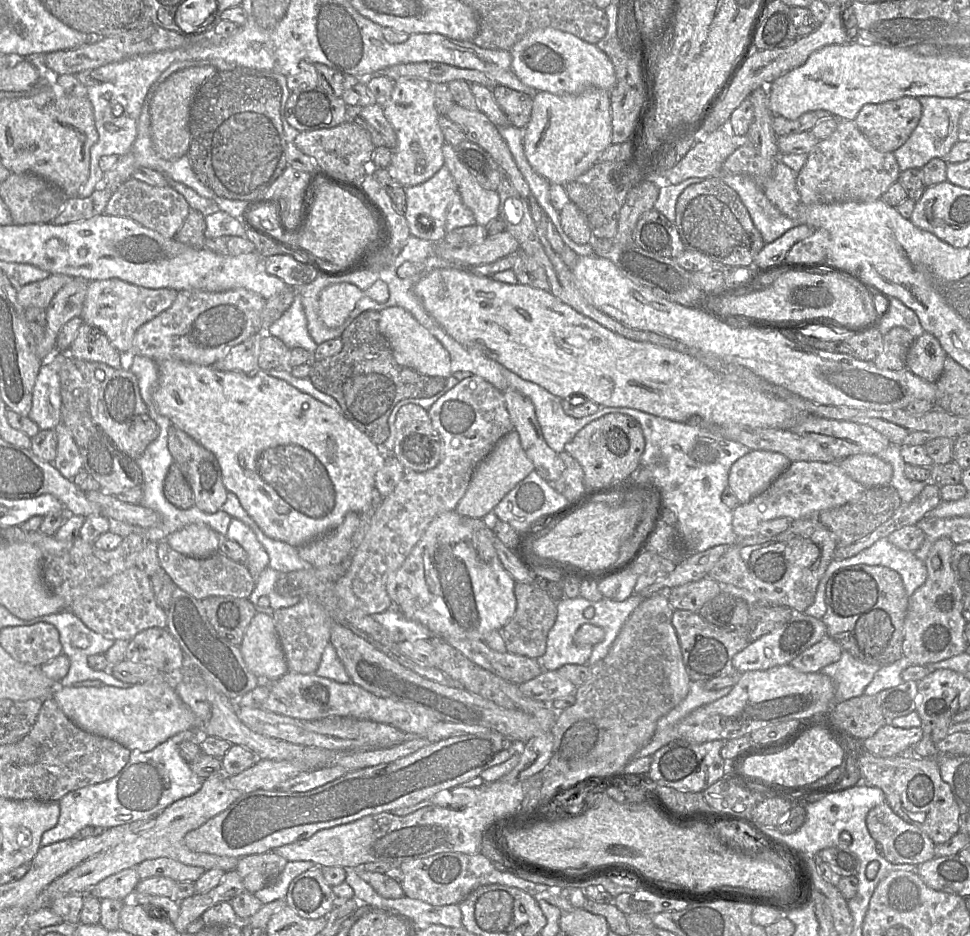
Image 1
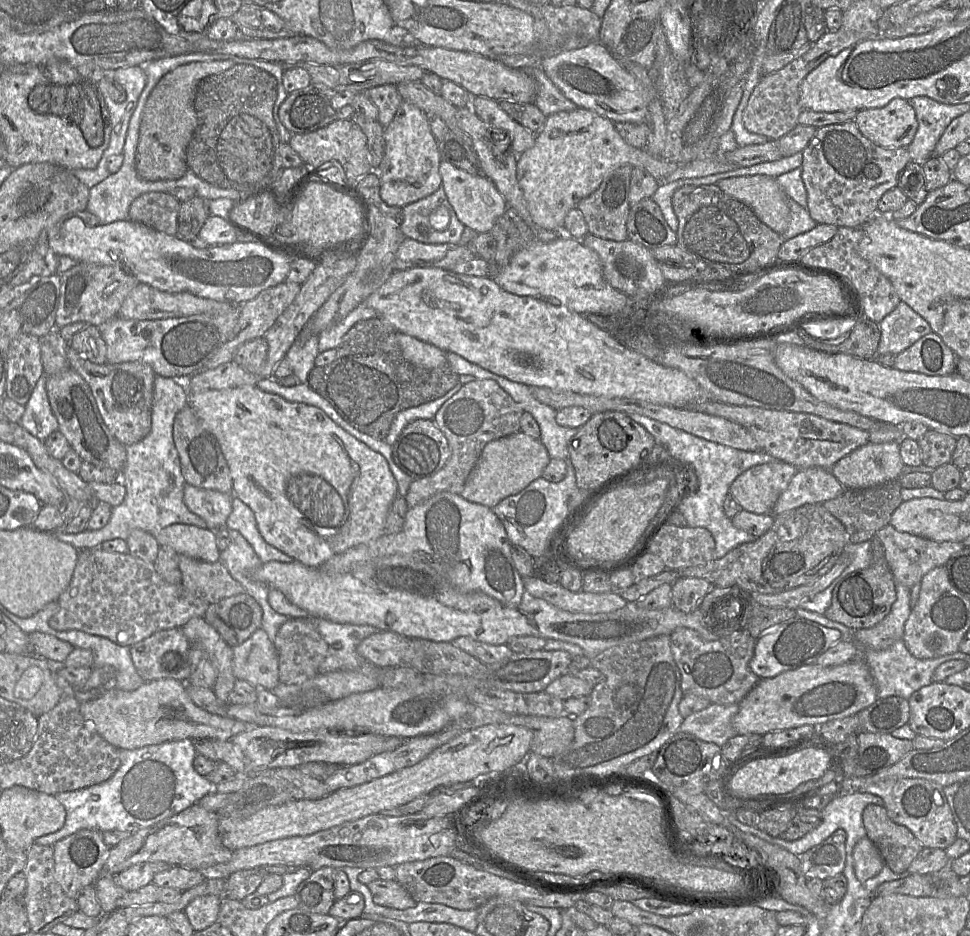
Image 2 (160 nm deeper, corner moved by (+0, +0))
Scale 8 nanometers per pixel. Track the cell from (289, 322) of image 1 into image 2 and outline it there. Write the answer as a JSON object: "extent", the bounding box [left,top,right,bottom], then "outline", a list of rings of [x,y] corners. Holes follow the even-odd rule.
{"extent":[286,335,318,383],"outline":[[[311,335],[304,340],[297,338],[287,351],[286,357],[300,383],[307,383],[308,375],[315,367],[315,358],[318,354],[318,335]]]}

